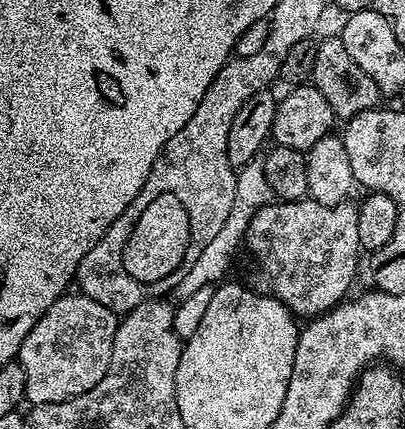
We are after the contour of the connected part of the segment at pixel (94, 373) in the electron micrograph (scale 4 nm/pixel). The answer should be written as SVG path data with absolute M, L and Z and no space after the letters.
M63 294L59 300L52 302L43 316L39 316L38 321L28 330L24 342L20 346L16 357L17 363L21 364L26 379L26 400L31 405L55 404L76 398L104 374L108 374L108 362L112 362L112 342L116 338L119 317L112 310L100 306L100 302L92 302L92 298L81 294Z

